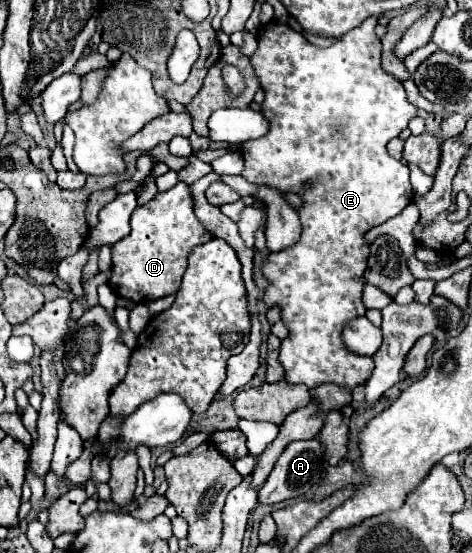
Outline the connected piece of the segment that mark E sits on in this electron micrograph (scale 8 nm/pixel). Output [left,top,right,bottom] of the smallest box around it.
[241,16,417,388]

